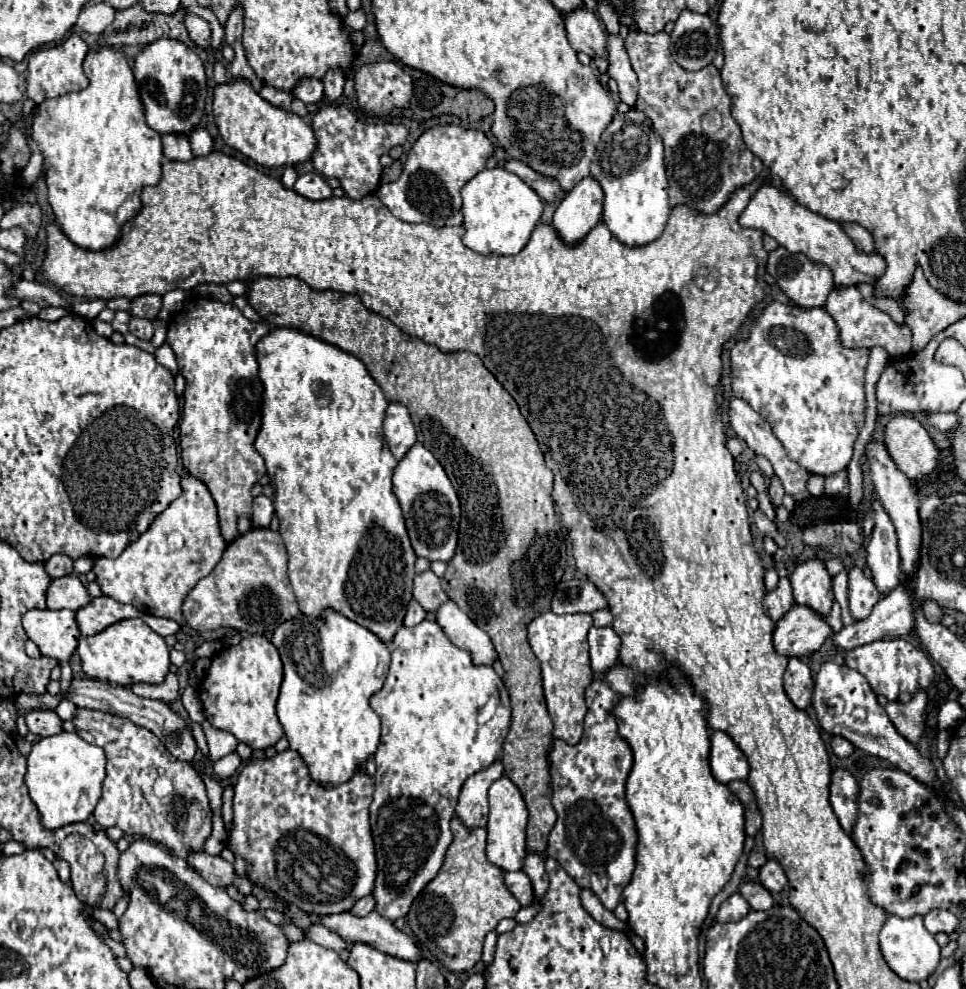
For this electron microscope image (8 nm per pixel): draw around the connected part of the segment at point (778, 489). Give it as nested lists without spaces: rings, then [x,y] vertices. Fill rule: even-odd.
[[[773,475],[773,477],[769,479],[769,499],[771,499],[773,507],[779,507],[779,505],[781,505],[781,499],[783,499],[783,495],[785,495],[785,491],[783,491],[783,485],[781,485],[779,477],[777,477],[777,475]]]

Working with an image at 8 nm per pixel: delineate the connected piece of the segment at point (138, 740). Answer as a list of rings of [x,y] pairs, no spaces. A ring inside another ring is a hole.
[[[79,709],[73,723],[81,739],[105,749],[107,753],[103,795],[93,813],[95,821],[103,829],[117,825],[125,831],[125,835],[151,839],[183,859],[189,855],[189,851],[203,851],[203,845],[211,835],[213,811],[205,783],[191,763],[173,757],[151,731],[129,723],[129,719],[121,719],[103,711]],[[161,775],[169,777],[173,783],[173,791],[167,797],[155,795],[155,781]]]

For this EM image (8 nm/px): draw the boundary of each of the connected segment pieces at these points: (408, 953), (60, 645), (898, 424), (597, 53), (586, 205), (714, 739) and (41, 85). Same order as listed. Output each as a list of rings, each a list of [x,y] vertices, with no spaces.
[[[371,911],[365,917],[355,917],[351,913],[327,915],[321,917],[321,921],[325,927],[335,931],[341,939],[349,943],[361,941],[409,963],[419,963],[423,959],[423,953],[415,939],[411,935],[405,935],[393,925],[393,921],[379,915],[377,911]]]
[[[29,609],[23,615],[23,629],[27,637],[39,645],[41,653],[55,657],[61,665],[61,693],[67,693],[71,687],[71,667],[69,657],[77,649],[79,629],[75,623],[75,613],[71,609]]]
[[[895,415],[885,425],[885,447],[895,465],[909,477],[921,479],[937,467],[939,449],[919,419]]]
[[[577,9],[565,15],[567,39],[573,49],[587,53],[589,57],[607,59],[607,35],[601,21],[587,9]]]
[[[593,177],[573,187],[553,213],[553,229],[567,245],[577,245],[601,219],[603,191]]]
[[[711,731],[709,741],[711,741],[709,765],[713,777],[725,785],[735,779],[747,779],[749,763],[743,751],[733,743],[733,739],[723,731]]]
[[[71,33],[63,43],[31,53],[29,65],[27,65],[29,99],[33,99],[35,103],[41,103],[43,99],[49,99],[49,97],[61,97],[65,93],[85,89],[89,85],[89,79],[85,79],[85,73],[83,73],[83,59],[87,51],[89,51],[87,43],[79,35]]]

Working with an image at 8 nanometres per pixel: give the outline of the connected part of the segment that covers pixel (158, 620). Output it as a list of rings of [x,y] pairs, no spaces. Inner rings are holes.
[[[143,615],[141,617],[155,633],[159,633],[161,637],[167,637],[167,635],[175,635],[177,633],[177,623],[173,619],[165,619],[165,617],[155,617],[155,615]]]

